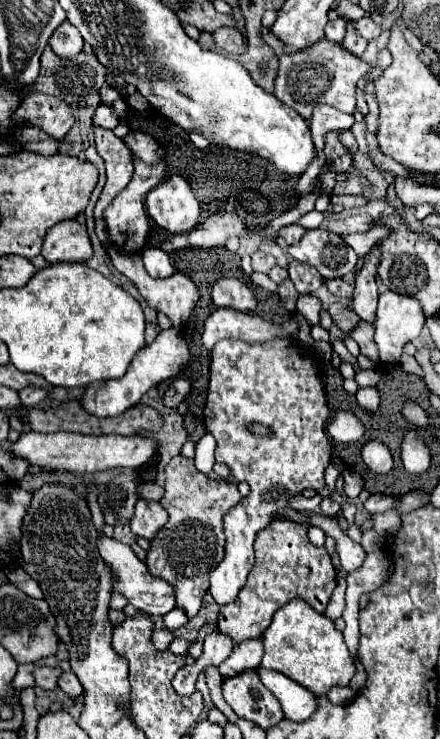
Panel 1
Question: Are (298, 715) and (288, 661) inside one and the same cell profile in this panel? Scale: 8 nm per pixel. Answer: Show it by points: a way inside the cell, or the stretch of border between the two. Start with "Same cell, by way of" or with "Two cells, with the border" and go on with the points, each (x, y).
Two cells, with the border (260, 666), (268, 670), (278, 671), (290, 677), (293, 681), (316, 693), (318, 696)

